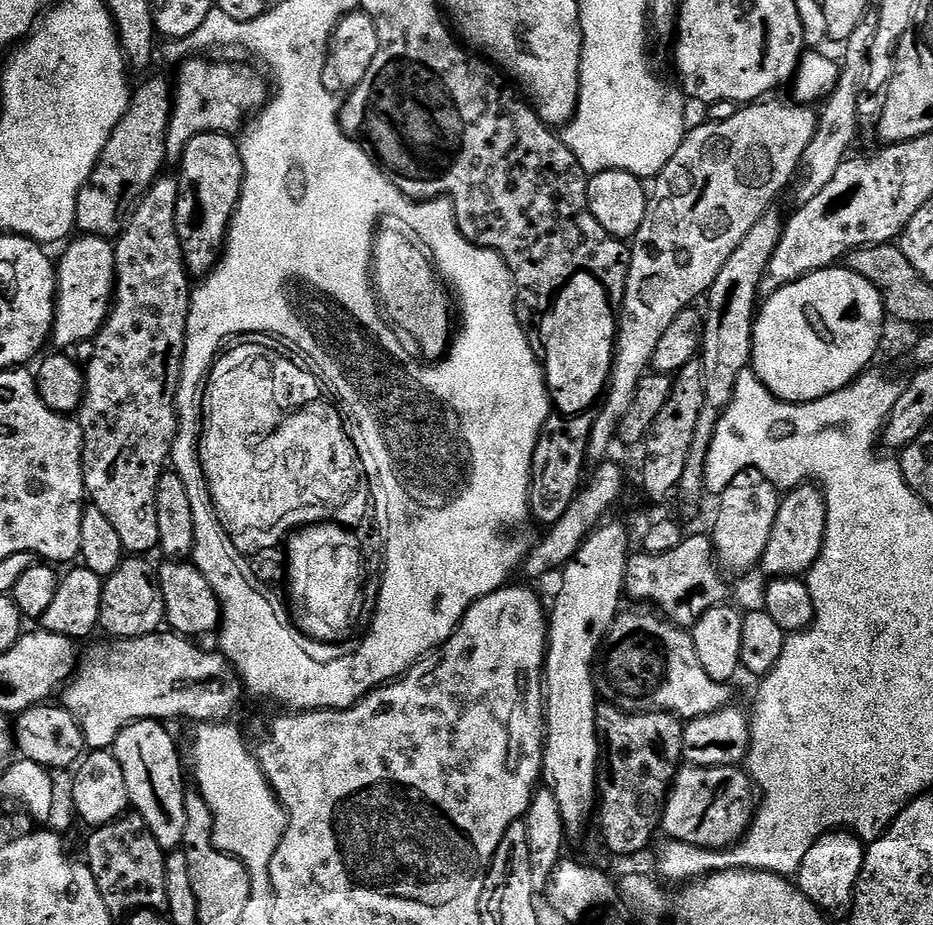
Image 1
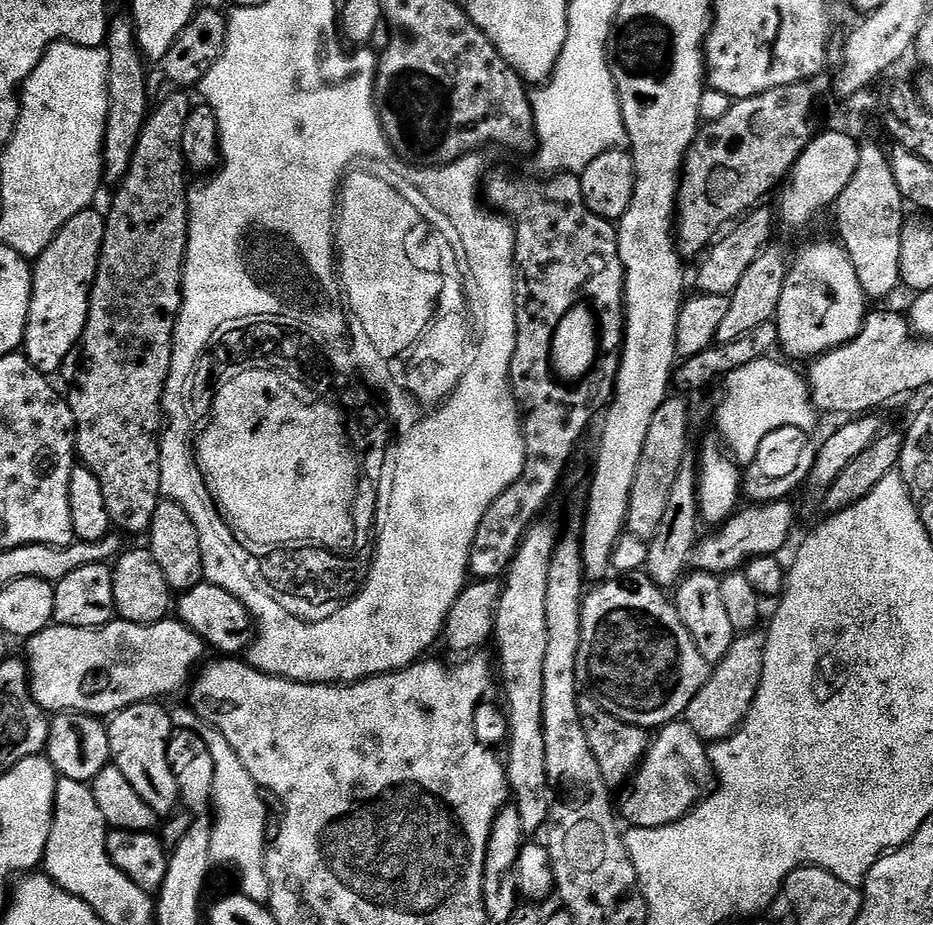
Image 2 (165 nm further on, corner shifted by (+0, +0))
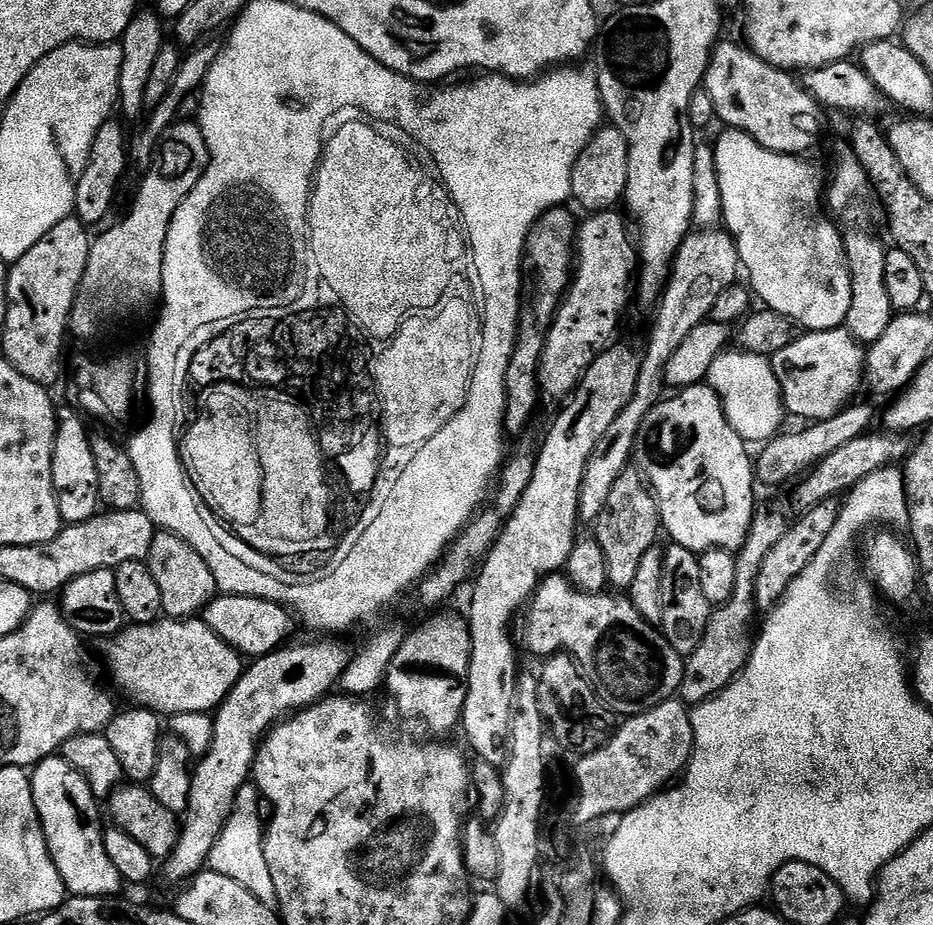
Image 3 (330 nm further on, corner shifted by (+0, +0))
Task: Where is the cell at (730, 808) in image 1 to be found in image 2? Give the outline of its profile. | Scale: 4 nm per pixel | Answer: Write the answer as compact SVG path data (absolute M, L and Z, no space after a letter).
M686 722L665 724L651 737L648 753L631 777L628 797L621 804L619 801L619 815L625 825L634 828L673 824L696 807L702 796L700 787L707 776L710 776L710 765L705 741L700 740Z

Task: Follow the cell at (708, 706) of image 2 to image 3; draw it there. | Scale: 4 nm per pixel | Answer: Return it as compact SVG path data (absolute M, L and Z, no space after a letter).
M760 510L753 516L746 542L739 552L735 553L734 592L730 594L727 602L713 611L712 617L708 619L704 637L698 642L694 654L687 657L684 665L678 696L685 705L695 706L711 696L717 696L746 666L754 643L752 619L758 615L754 598L758 570L762 570L762 562L766 559L766 554L770 554L770 549L778 543L778 538L782 538L785 527L786 520L776 512Z

